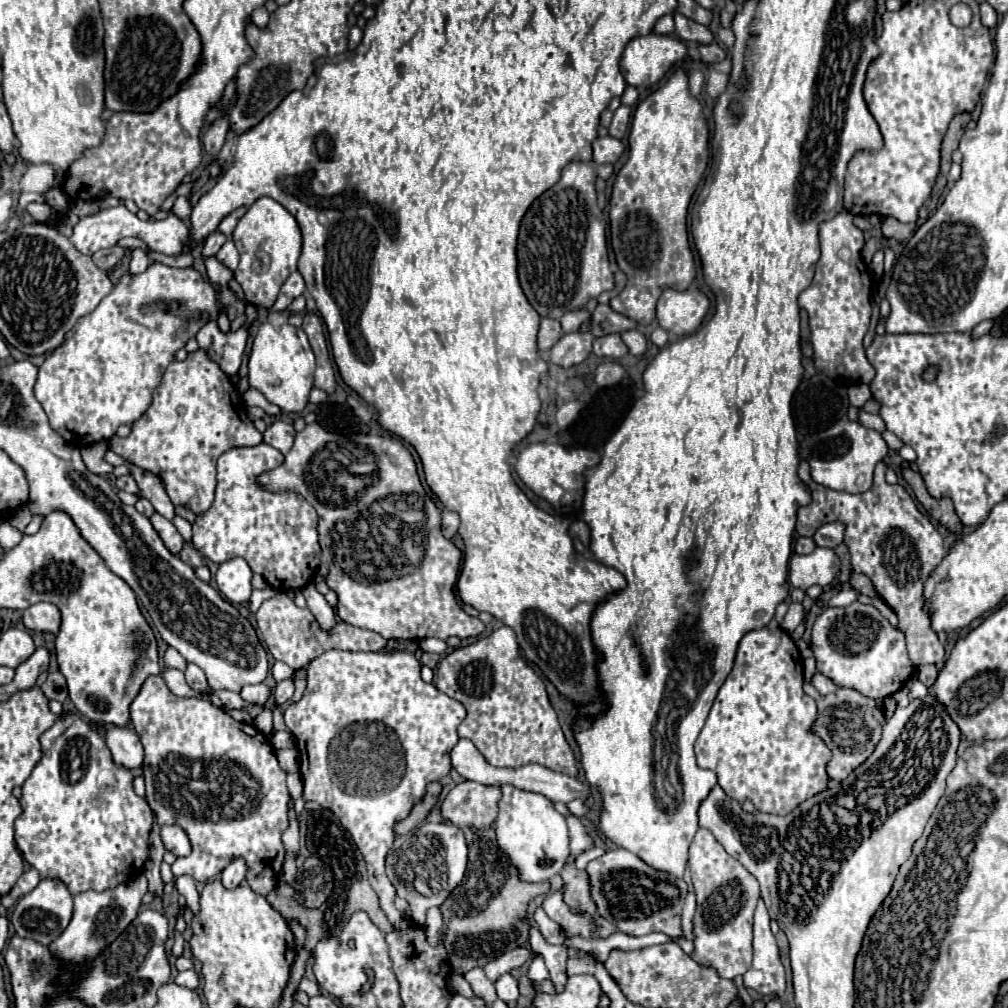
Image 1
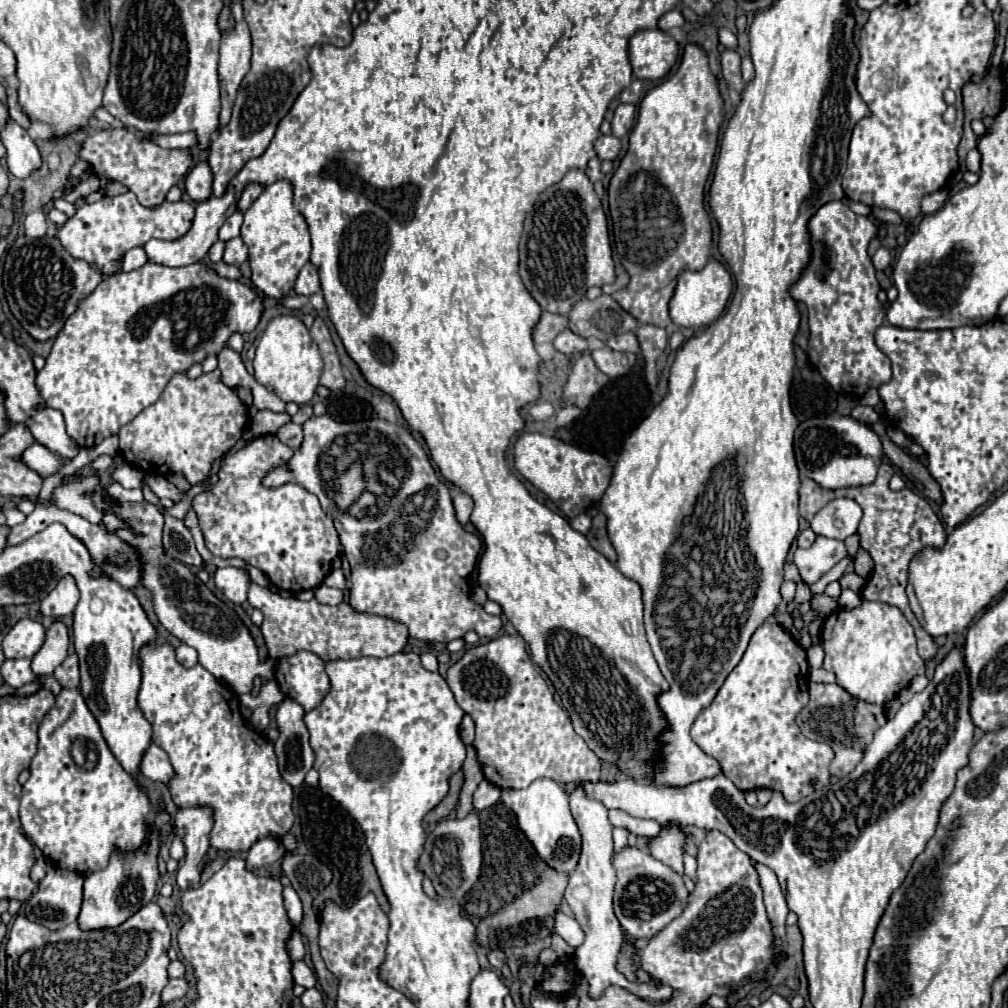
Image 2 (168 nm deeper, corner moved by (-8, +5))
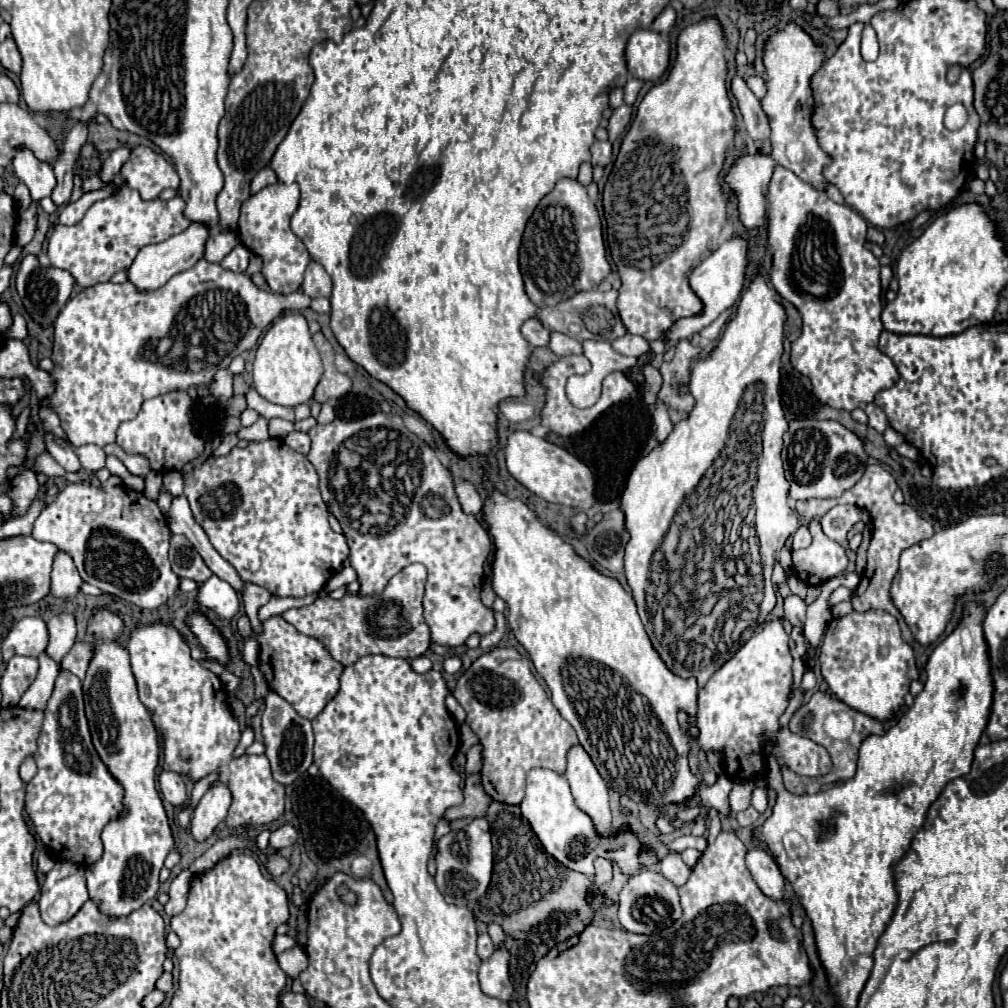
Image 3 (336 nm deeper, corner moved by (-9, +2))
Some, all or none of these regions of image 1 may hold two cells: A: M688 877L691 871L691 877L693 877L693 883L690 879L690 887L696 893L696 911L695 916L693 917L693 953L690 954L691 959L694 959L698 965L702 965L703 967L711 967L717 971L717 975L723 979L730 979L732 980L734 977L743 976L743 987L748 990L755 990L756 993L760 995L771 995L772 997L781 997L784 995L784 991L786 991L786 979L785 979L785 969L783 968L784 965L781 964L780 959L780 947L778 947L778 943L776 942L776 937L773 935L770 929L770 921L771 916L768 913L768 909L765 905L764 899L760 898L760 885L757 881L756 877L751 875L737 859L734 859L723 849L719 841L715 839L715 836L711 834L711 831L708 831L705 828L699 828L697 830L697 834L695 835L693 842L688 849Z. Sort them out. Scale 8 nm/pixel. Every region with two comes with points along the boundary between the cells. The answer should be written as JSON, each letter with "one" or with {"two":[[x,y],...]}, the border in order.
{"A":{"two":[[760,898],[753,913],[751,927],[751,964],[743,975]]}}

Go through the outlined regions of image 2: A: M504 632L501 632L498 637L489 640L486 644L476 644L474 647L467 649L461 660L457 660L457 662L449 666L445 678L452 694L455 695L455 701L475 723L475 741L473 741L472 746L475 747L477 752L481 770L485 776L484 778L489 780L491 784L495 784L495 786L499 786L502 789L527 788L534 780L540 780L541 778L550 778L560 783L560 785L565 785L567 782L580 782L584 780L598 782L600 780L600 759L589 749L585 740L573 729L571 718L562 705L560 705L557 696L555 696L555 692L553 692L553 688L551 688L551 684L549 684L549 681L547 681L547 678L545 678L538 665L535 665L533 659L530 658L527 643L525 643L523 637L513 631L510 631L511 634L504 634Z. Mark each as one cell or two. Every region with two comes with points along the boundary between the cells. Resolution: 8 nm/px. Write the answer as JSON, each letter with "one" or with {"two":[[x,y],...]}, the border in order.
{"A":"one"}

